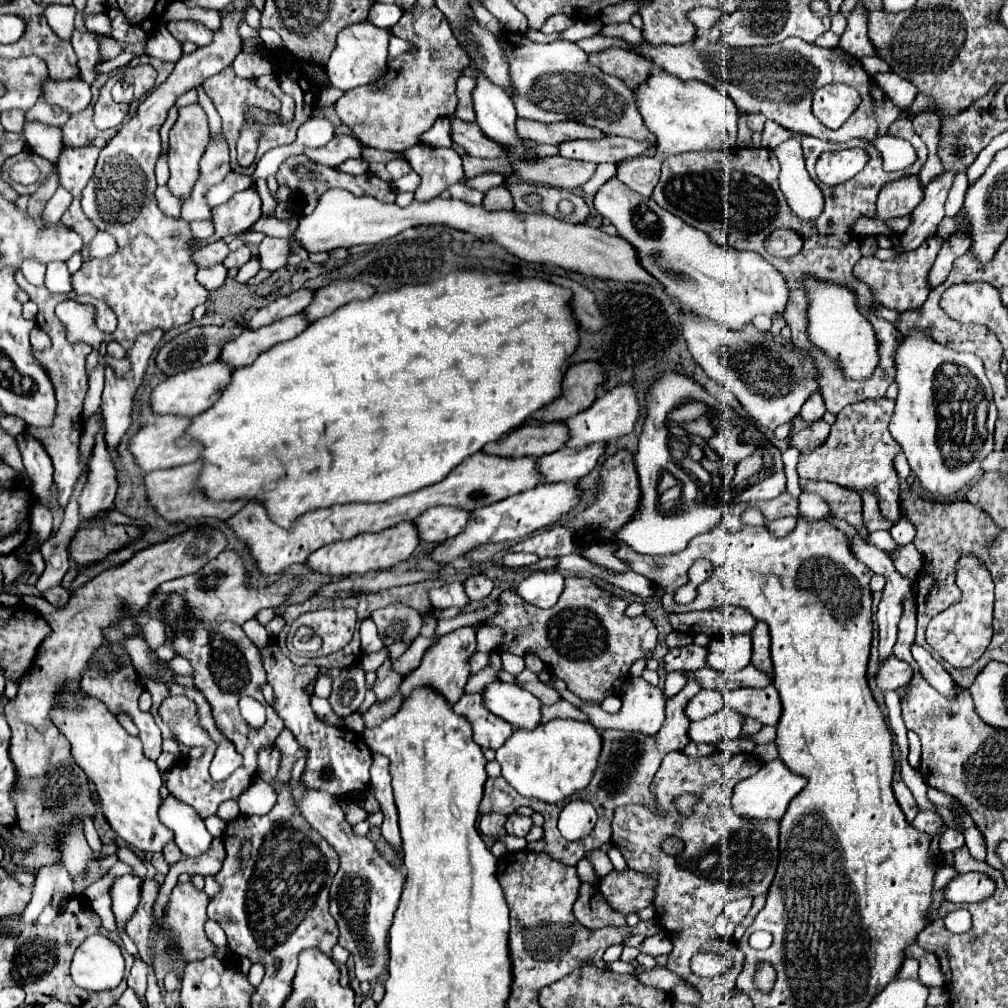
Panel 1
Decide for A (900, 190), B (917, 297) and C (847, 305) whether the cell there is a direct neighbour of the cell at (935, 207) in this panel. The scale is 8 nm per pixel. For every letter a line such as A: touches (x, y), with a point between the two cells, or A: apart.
A: touches (920, 202)
B: touches (918, 246)
C: apart

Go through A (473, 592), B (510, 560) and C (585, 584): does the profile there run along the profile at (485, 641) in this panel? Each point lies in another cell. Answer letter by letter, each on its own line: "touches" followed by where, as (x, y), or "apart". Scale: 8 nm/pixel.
A: apart
B: apart
C: touches (502, 629)

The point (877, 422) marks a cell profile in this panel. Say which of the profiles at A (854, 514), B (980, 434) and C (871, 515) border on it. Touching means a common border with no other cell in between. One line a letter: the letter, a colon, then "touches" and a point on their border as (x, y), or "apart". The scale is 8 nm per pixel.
A: touches (831, 482)
B: touches (889, 429)
C: touches (878, 505)

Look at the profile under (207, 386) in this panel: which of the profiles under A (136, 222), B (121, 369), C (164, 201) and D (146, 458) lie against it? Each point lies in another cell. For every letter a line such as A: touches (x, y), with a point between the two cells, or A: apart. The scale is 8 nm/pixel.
A: apart
B: apart
C: apart
D: touches (177, 414)

